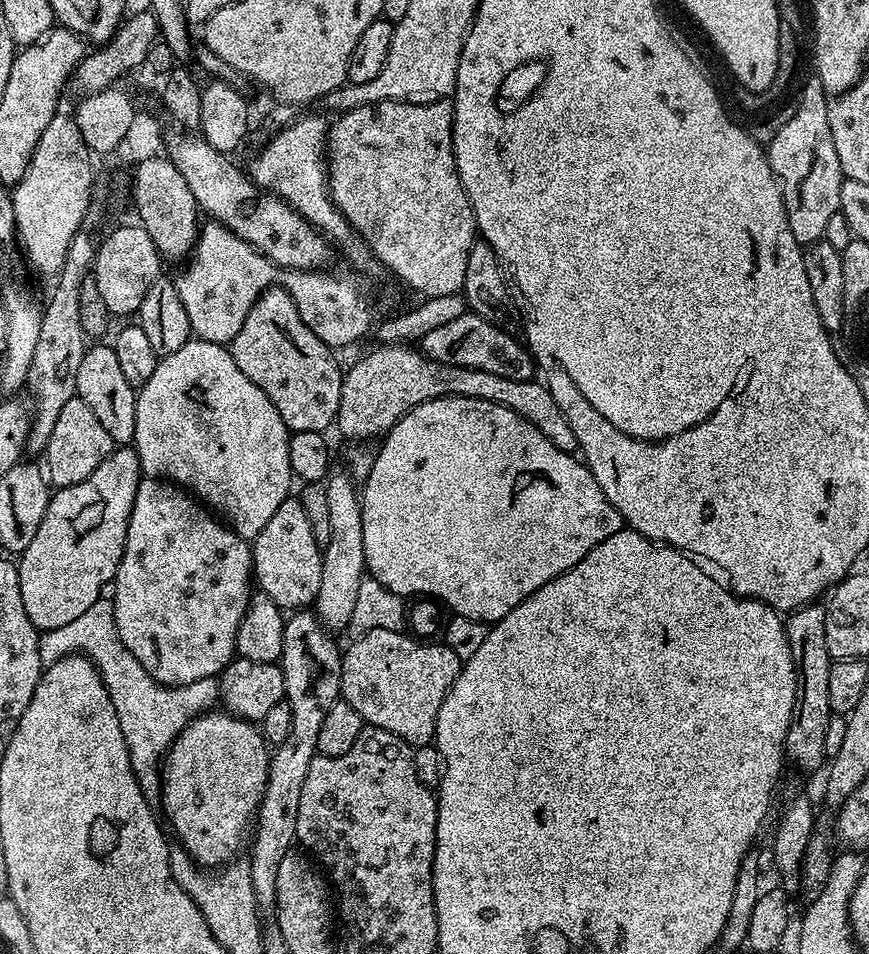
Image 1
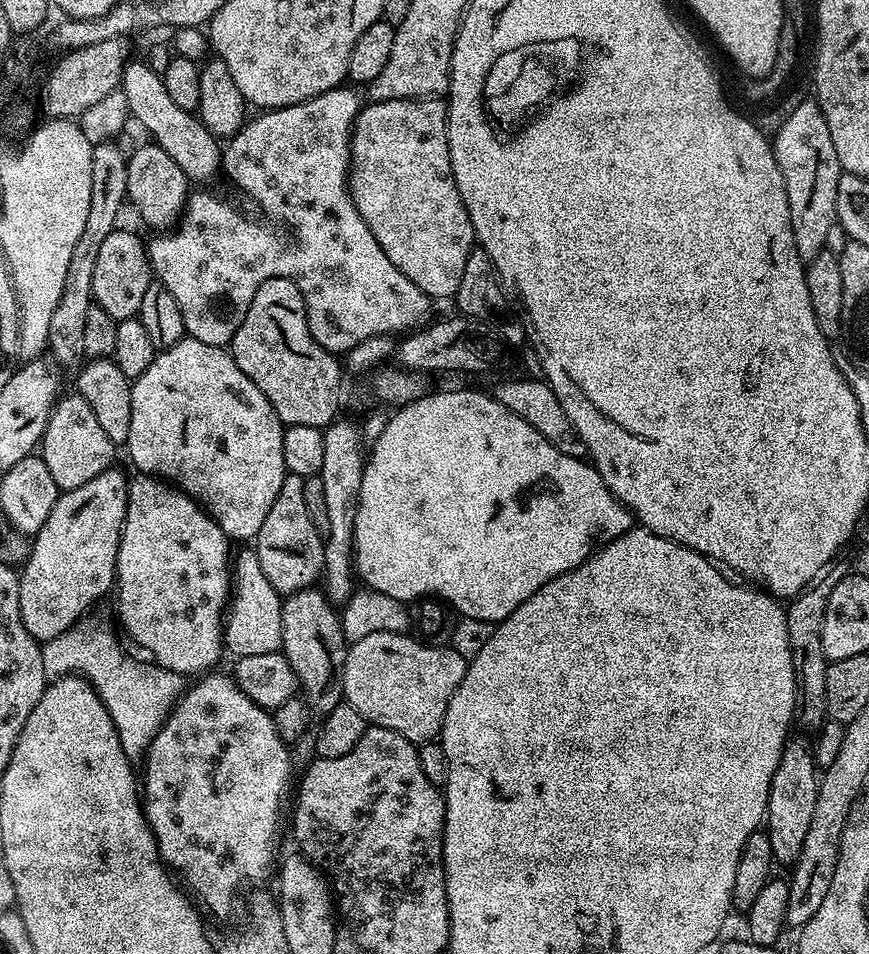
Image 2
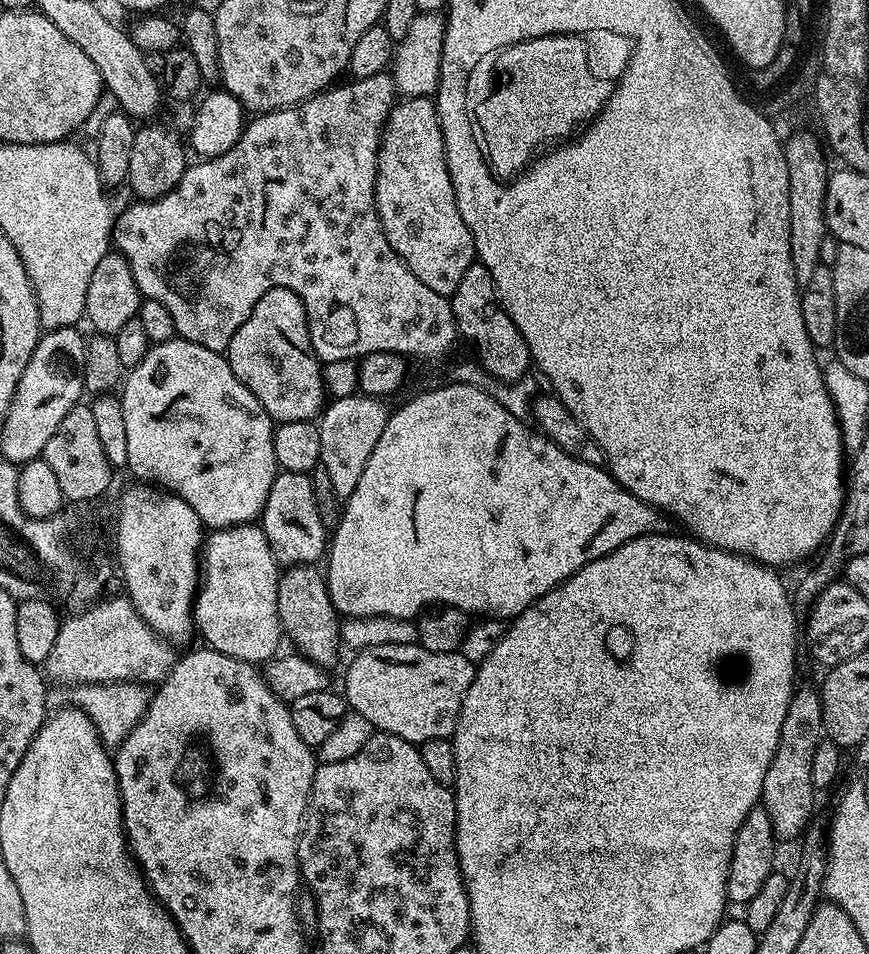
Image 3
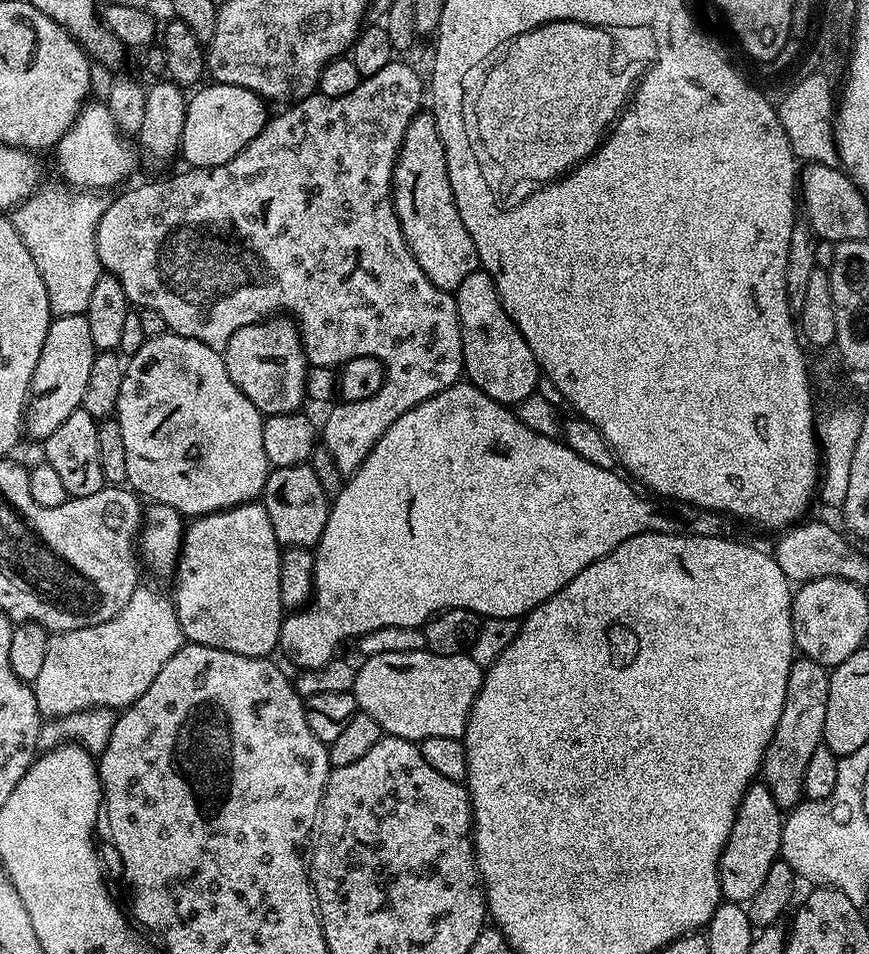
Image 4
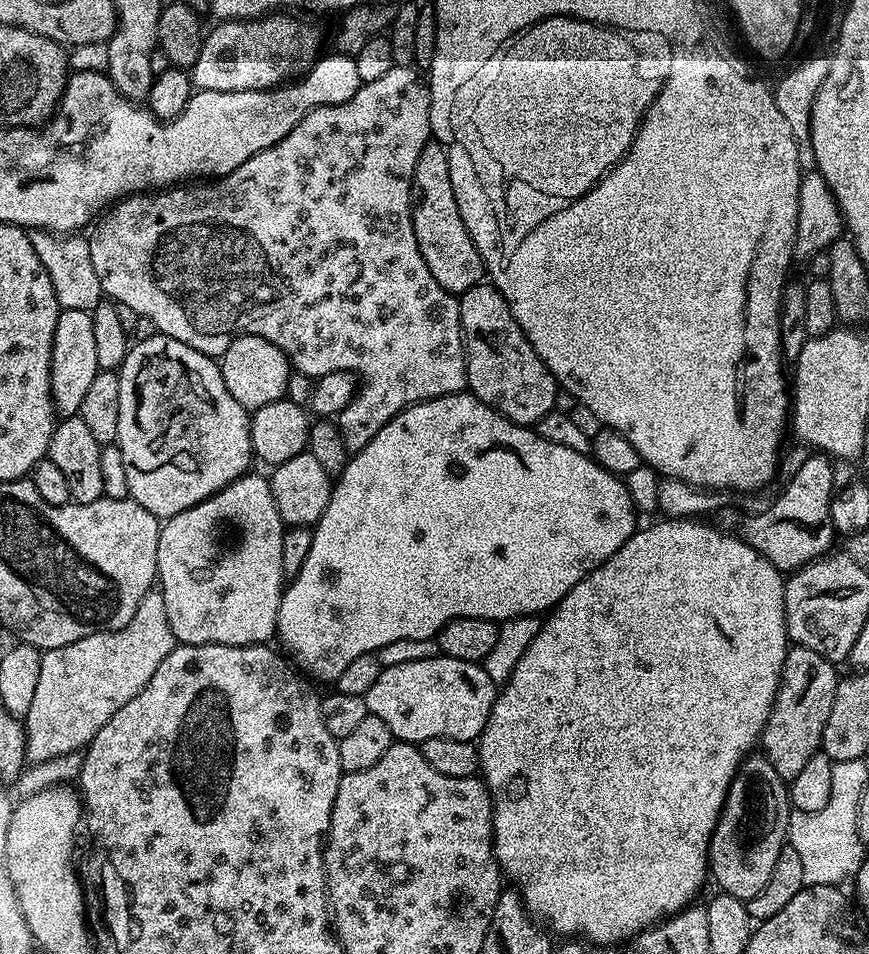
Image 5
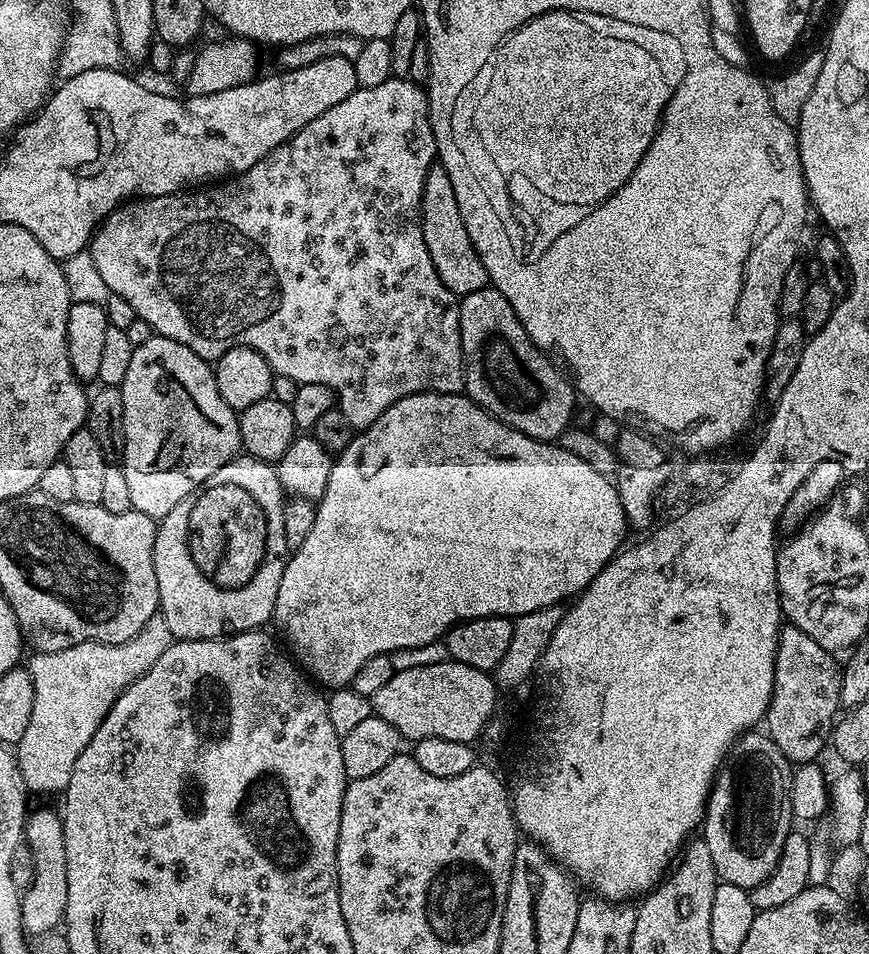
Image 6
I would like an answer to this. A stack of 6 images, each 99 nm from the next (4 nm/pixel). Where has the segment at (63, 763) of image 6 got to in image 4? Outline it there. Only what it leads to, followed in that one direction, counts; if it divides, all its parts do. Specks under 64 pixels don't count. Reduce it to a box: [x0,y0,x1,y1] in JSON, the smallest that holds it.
[34,586,185,718]

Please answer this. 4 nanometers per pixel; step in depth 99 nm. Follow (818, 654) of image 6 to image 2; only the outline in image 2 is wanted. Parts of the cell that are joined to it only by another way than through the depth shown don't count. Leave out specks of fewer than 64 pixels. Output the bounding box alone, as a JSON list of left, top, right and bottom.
[766,735,819,865]

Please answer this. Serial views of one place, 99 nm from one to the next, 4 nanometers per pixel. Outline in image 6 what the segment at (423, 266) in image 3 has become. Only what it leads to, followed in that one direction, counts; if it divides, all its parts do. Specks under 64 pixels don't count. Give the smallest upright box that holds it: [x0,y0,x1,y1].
[420,162,489,298]

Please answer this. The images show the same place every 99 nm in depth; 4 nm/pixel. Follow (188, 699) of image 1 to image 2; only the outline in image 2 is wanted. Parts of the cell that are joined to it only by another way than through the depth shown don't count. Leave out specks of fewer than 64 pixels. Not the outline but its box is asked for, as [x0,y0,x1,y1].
[41,627,185,761]

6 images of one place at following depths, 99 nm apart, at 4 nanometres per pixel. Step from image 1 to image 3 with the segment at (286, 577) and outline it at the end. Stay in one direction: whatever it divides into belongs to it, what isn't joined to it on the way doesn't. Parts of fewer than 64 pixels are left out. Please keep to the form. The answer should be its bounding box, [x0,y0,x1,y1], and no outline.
[262,471,326,565]

